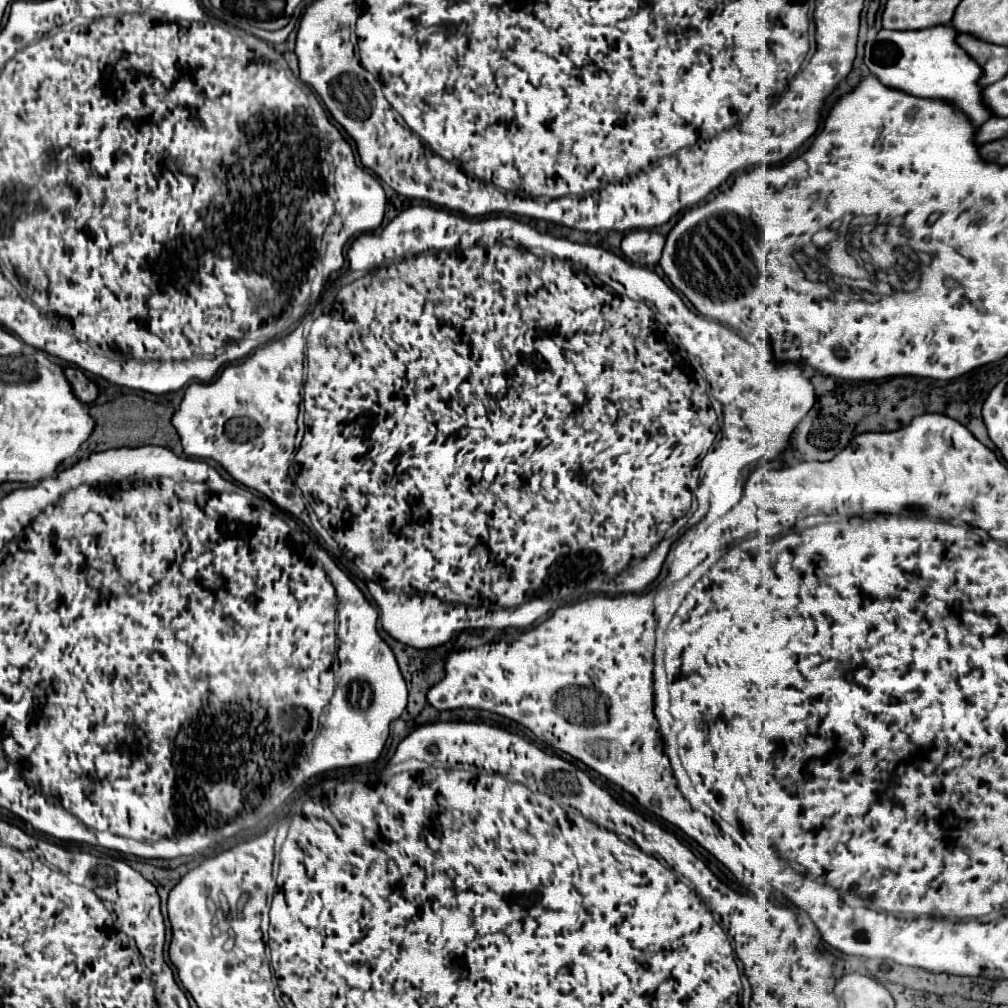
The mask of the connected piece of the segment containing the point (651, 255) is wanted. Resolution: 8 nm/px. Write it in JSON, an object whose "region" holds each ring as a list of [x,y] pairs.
{"region":[[[631,230],[621,240],[621,250],[631,262],[651,268],[659,262],[663,244],[665,238],[653,230]]]}

